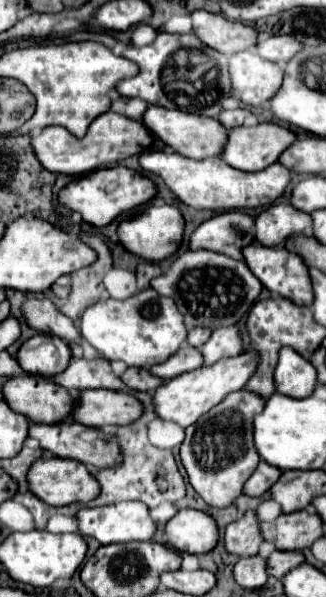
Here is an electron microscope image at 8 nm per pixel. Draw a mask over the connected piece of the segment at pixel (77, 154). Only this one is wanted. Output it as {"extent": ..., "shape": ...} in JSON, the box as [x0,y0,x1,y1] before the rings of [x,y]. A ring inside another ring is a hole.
{"extent":[31,111,153,175],"shape":[[[107,111],[99,115],[89,125],[89,131],[83,139],[77,139],[63,127],[45,127],[41,133],[37,133],[37,137],[31,139],[31,147],[41,167],[51,173],[63,173],[63,175],[81,175],[93,169],[115,165],[125,157],[137,155],[139,151],[147,151],[151,143],[153,143],[153,135],[147,133],[147,127],[143,127],[141,121],[133,121],[115,111]]]}

